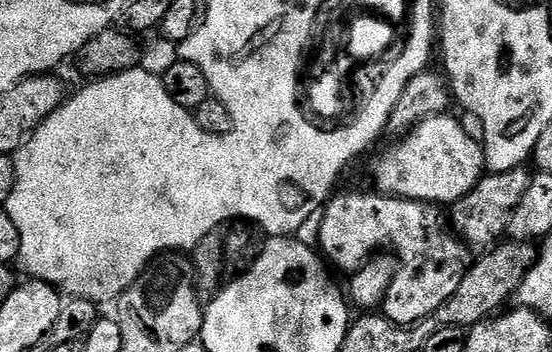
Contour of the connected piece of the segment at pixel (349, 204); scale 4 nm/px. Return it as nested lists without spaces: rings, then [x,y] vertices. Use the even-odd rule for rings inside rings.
[[[377,191],[369,192],[339,192],[331,196],[320,213],[322,222],[318,225],[317,248],[335,270],[350,269],[349,271],[361,269],[363,264],[379,251],[389,251],[398,266],[392,279],[392,287],[388,287],[388,295],[382,300],[380,309],[392,323],[412,326],[417,321],[428,319],[428,315],[440,311],[440,307],[444,307],[444,303],[448,303],[448,299],[456,295],[456,287],[460,287],[460,279],[464,279],[468,268],[467,262],[462,262],[464,247],[459,238],[444,224],[444,213],[439,206],[424,201],[409,201],[403,197],[388,197]]]

